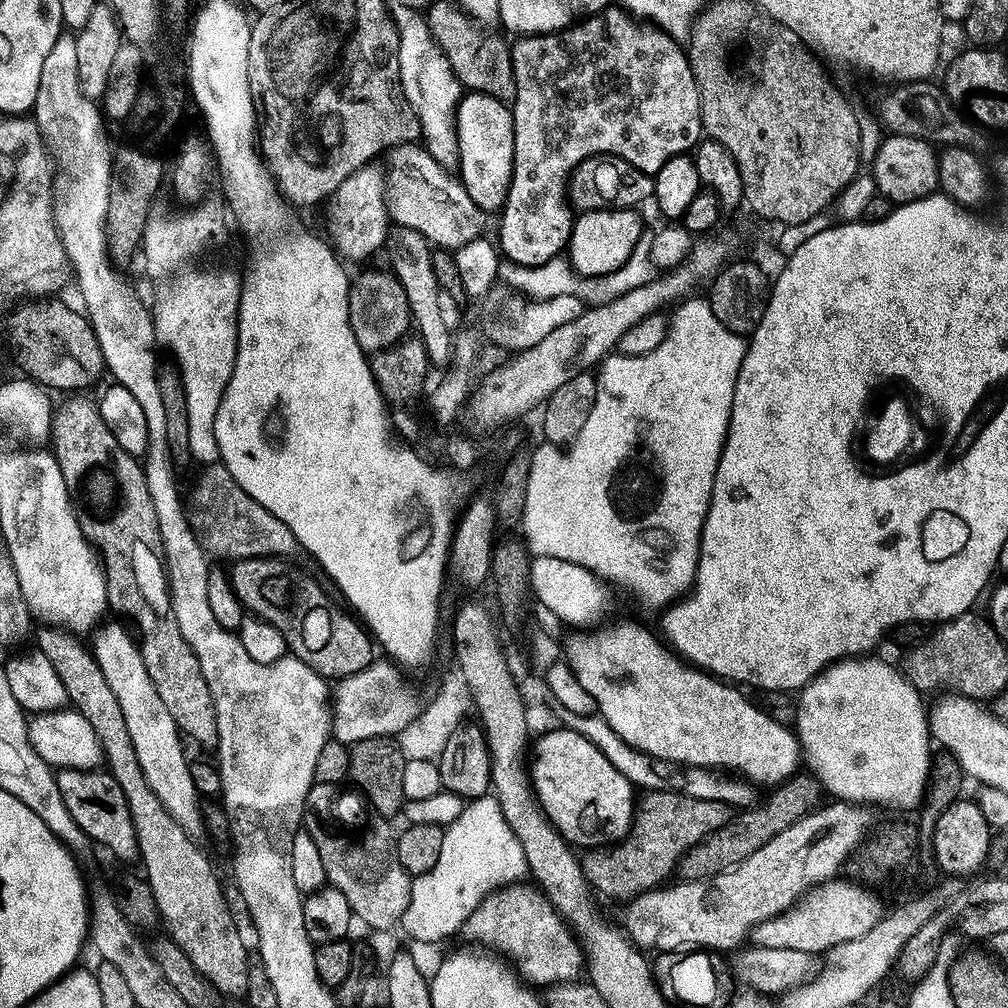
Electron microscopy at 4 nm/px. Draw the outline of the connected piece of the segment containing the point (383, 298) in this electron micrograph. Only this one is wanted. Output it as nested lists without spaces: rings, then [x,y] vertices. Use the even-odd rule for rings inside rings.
[[[364,272],[353,279],[348,296],[349,319],[356,335],[356,340],[365,353],[380,352],[383,348],[391,348],[409,335],[411,327],[411,311],[408,299],[396,277],[384,272]]]

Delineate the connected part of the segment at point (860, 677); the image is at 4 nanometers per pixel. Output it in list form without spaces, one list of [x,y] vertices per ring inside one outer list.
[[[875,656],[849,657],[834,662],[813,678],[810,683],[805,684],[797,695],[798,706],[796,708],[796,724],[794,728],[797,739],[800,742],[801,751],[805,756],[804,762],[811,767],[811,773],[821,782],[821,787],[828,793],[832,792],[835,799],[847,803],[880,804],[896,810],[917,809],[924,798],[929,774],[931,771],[932,739],[930,720],[927,705],[923,704],[923,697],[916,686],[901,672],[901,674],[888,662],[874,658]]]

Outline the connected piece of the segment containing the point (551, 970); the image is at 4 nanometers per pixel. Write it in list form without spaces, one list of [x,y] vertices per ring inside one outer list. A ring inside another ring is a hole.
[[[528,882],[510,884],[489,894],[464,920],[462,935],[481,944],[481,949],[499,954],[515,969],[519,979],[532,986],[567,984],[575,981],[585,967],[584,949],[567,920],[559,916],[539,887]]]

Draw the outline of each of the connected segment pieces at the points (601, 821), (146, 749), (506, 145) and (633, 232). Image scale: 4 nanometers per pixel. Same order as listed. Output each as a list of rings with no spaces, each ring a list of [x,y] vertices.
[[[556,726],[553,732],[537,740],[535,737],[530,752],[530,775],[536,801],[569,844],[580,850],[591,850],[619,844],[627,837],[638,803],[637,797],[632,797],[634,786],[582,734]]]
[[[101,623],[95,629],[91,647],[114,698],[121,707],[122,717],[125,719],[126,728],[130,732],[130,739],[137,755],[138,763],[145,775],[146,782],[156,793],[170,815],[193,838],[205,835],[206,821],[202,811],[202,797],[194,786],[194,778],[190,767],[190,760],[184,757],[184,744],[182,733],[176,727],[174,718],[170,718],[170,710],[154,690],[154,682],[146,670],[146,662],[140,653],[137,641],[120,624]]]
[[[472,90],[456,107],[456,137],[460,155],[458,179],[464,185],[466,194],[470,194],[470,198],[474,198],[476,205],[486,214],[499,213],[512,181],[514,130],[511,107],[498,98]]]
[[[610,208],[594,212],[581,211],[572,226],[572,239],[566,249],[573,272],[581,277],[597,278],[616,272],[637,251],[636,243],[644,232],[641,213],[634,208]]]

